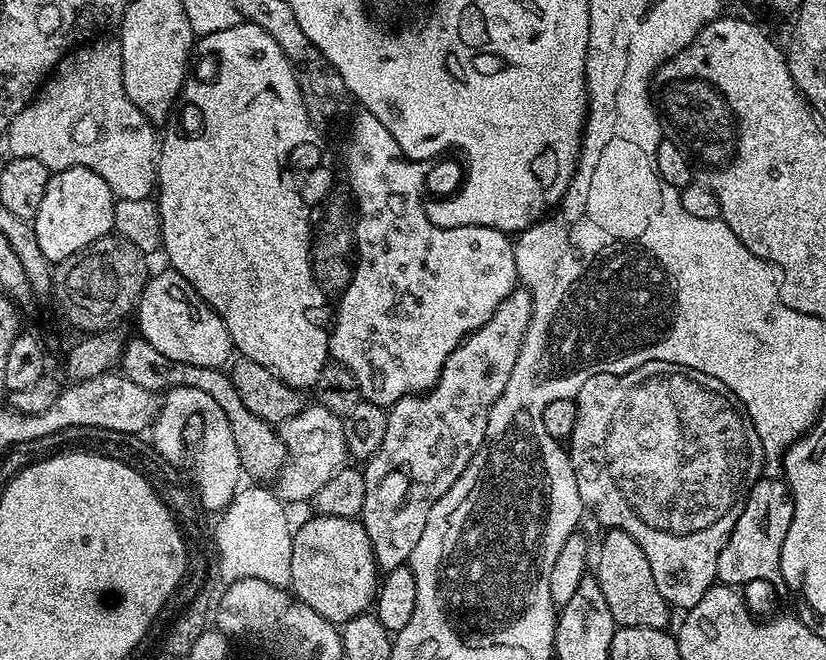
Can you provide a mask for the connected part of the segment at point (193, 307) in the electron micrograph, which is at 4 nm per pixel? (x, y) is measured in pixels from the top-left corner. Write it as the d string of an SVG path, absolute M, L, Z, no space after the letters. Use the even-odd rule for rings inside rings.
M171 270L163 271L157 276L155 273L144 285L144 292L140 295L134 309L136 324L140 327L139 339L150 342L150 346L154 346L154 350L166 354L166 358L170 358L174 362L186 362L190 366L223 369L229 363L228 355L233 355L234 352L232 339L226 330L226 322L222 322L220 315L206 301L200 299L200 295L192 289L190 282L186 282L186 278L182 278L182 274Z

